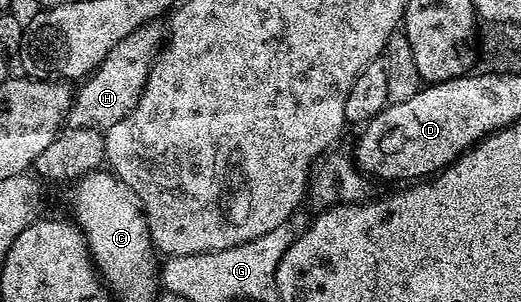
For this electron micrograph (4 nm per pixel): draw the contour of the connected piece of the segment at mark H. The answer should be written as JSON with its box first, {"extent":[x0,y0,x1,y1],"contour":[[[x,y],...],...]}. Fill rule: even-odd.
{"extent":[67,23,162,130],"contour":[[[159,23],[144,24],[141,28],[127,34],[118,42],[106,58],[75,89],[72,108],[68,112],[67,123],[74,128],[99,128],[107,130],[114,122],[122,122],[138,102],[142,90],[148,81],[152,61],[162,47],[162,28]]]}

